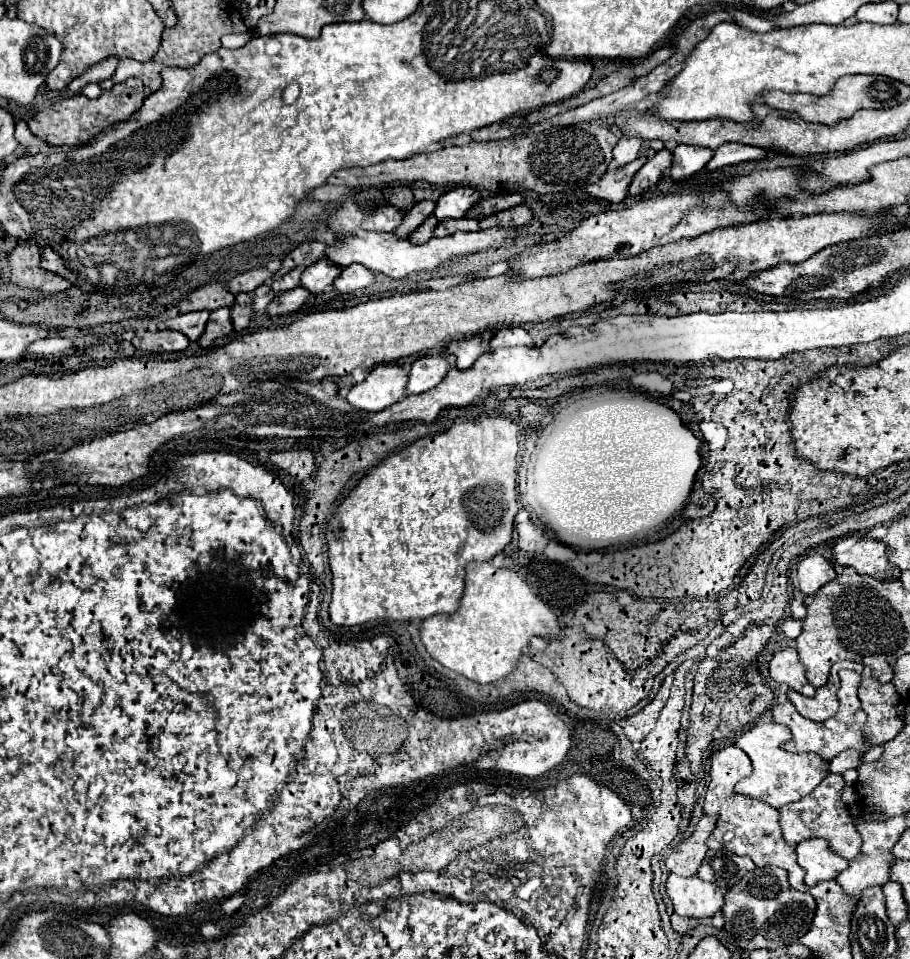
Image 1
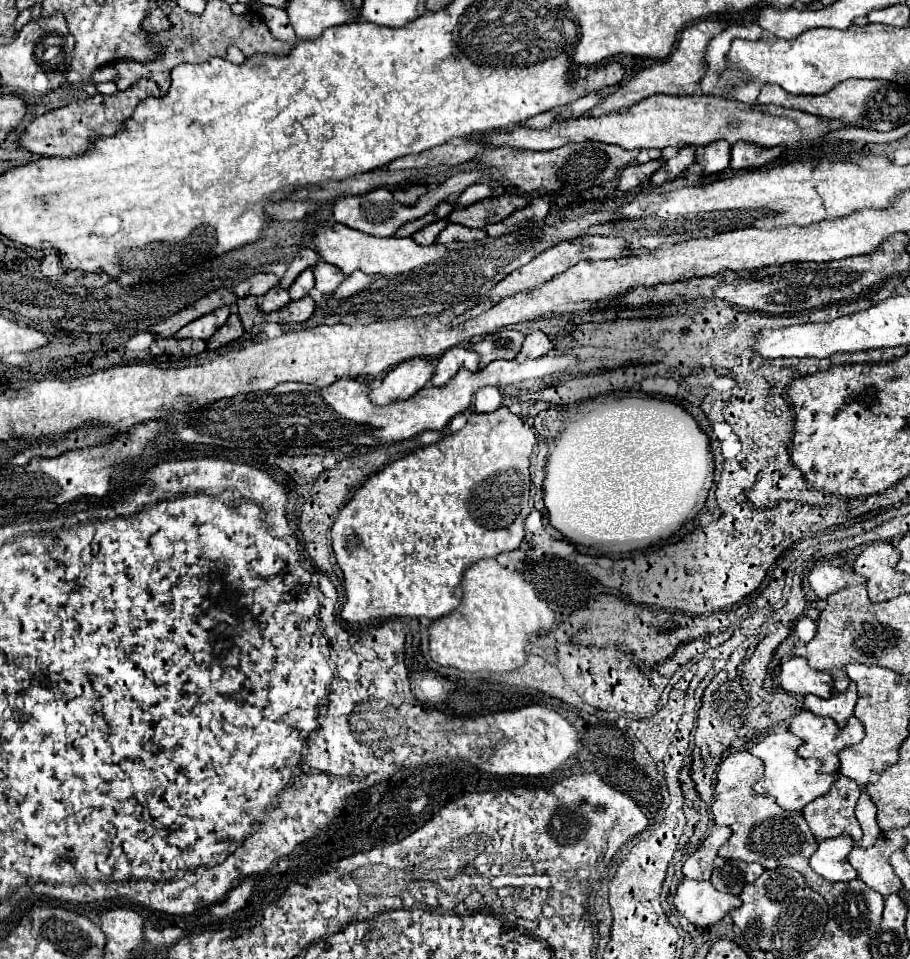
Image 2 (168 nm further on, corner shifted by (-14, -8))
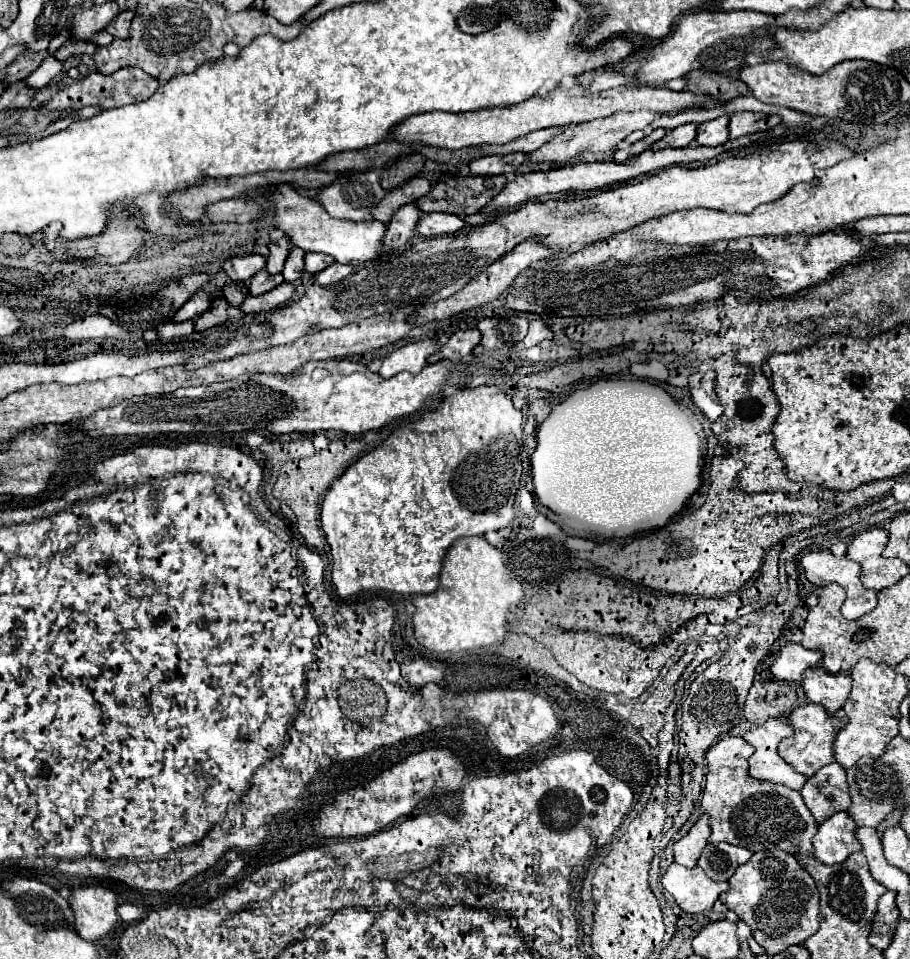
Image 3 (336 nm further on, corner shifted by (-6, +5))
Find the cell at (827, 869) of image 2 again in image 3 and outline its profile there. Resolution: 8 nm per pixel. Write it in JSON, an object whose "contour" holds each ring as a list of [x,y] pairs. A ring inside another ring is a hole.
{"contour":[[[845,811],[835,813],[825,823],[821,823],[817,835],[813,837],[815,859],[823,865],[835,865],[843,863],[851,853],[859,851],[861,845],[853,837],[853,829],[855,821]]]}

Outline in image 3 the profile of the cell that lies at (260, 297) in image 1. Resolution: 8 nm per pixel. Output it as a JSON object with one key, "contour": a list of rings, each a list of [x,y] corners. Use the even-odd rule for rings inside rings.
{"contour":[[[265,269],[263,271],[259,271],[253,279],[251,279],[251,283],[249,283],[249,293],[251,295],[261,295],[261,293],[267,293],[267,291],[271,291],[273,287],[277,287],[277,285],[281,285],[283,283],[283,275],[271,275],[271,273],[267,273]]]}

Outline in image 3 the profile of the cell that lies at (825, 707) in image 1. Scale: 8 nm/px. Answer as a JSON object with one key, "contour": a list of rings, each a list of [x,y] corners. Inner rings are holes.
{"contour":[[[811,667],[805,671],[801,685],[811,703],[819,703],[829,715],[835,715],[849,697],[851,677],[847,673],[831,675],[821,667]]]}

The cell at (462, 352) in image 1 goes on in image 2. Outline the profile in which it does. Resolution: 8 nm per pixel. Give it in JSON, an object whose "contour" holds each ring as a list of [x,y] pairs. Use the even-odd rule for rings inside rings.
{"contour":[[[503,328],[493,334],[487,334],[483,340],[473,344],[473,350],[481,354],[479,368],[485,368],[493,360],[513,360],[521,350],[523,340],[525,340],[525,334],[513,328]]]}

